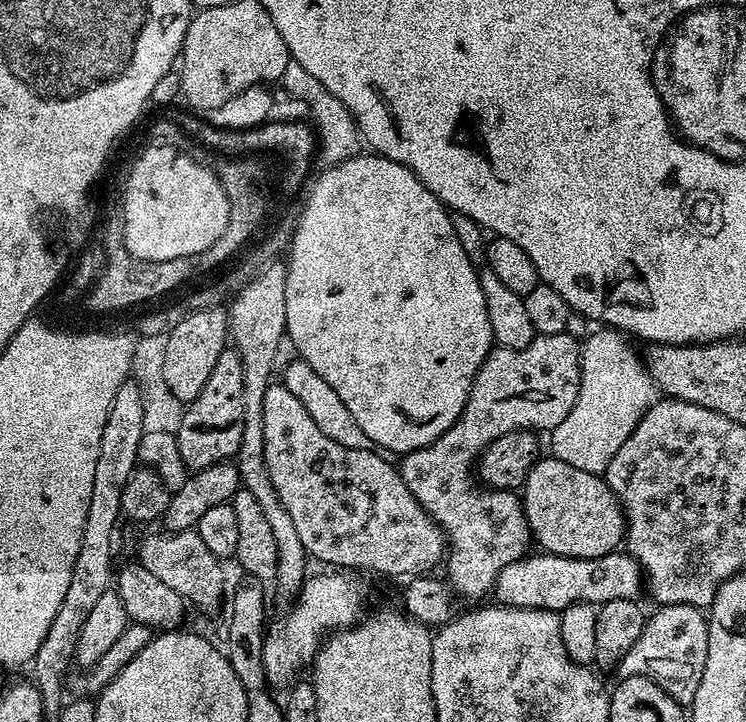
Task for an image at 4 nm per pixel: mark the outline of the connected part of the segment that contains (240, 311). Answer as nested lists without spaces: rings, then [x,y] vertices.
[[[268,262],[268,265],[253,278],[243,285],[239,292],[230,300],[228,313],[228,330],[231,343],[237,354],[242,358],[242,402],[244,403],[244,425],[242,426],[242,446],[238,446],[234,457],[234,463],[243,491],[254,494],[258,507],[262,509],[266,523],[273,531],[275,545],[278,546],[278,566],[275,570],[275,580],[272,582],[277,592],[287,598],[294,598],[300,592],[301,586],[308,577],[306,562],[308,555],[298,530],[294,527],[294,521],[290,519],[290,513],[286,506],[282,506],[282,498],[278,498],[278,490],[270,482],[270,470],[266,470],[266,430],[262,422],[262,398],[266,398],[266,390],[274,383],[272,371],[276,368],[276,355],[280,352],[280,343],[285,343],[288,327],[286,326],[286,278],[288,277],[288,266],[284,262]]]

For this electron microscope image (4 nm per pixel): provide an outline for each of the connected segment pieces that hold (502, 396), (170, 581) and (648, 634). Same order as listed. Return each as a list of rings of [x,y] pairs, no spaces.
[[[559,332],[558,334],[546,334],[545,336],[538,334],[530,342],[530,346],[526,346],[522,350],[510,350],[509,348],[499,346],[493,347],[492,351],[488,353],[488,356],[482,362],[482,366],[474,378],[472,389],[468,395],[468,401],[458,418],[458,422],[454,422],[454,426],[450,426],[450,430],[446,430],[446,434],[442,434],[433,444],[428,445],[427,448],[419,448],[407,453],[399,461],[400,476],[406,482],[410,494],[431,514],[433,522],[444,531],[446,565],[448,564],[448,576],[446,575],[446,580],[457,597],[465,596],[468,600],[476,600],[479,596],[486,595],[487,592],[489,595],[495,589],[498,574],[502,574],[502,570],[506,570],[506,566],[510,566],[510,562],[518,562],[524,559],[526,553],[529,551],[528,544],[530,545],[530,541],[532,540],[532,531],[528,529],[528,523],[524,517],[523,499],[512,490],[490,488],[487,486],[475,486],[476,488],[472,488],[472,480],[474,484],[474,465],[486,450],[486,446],[490,446],[490,442],[494,442],[494,438],[502,438],[502,434],[517,432],[520,428],[529,430],[541,430],[540,428],[545,428],[545,430],[551,430],[558,426],[558,422],[562,422],[562,418],[566,418],[566,414],[570,414],[570,410],[578,398],[578,390],[580,389],[580,345],[581,341],[574,339],[570,333]]]
[[[196,530],[187,532],[168,532],[164,536],[148,536],[140,544],[138,563],[150,574],[155,574],[161,582],[166,582],[170,590],[184,597],[189,605],[212,612],[220,604],[224,592],[224,572],[222,562],[214,554]]]
[[[666,604],[655,610],[657,612],[653,616],[651,613],[645,619],[638,642],[634,642],[621,658],[619,675],[648,676],[681,706],[691,705],[698,682],[702,682],[702,670],[706,670],[708,617],[701,609],[685,604]]]

